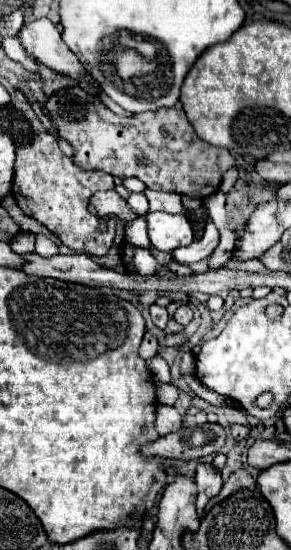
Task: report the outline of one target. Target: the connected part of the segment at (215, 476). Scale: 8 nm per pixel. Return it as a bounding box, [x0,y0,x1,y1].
[195,461,221,517]

